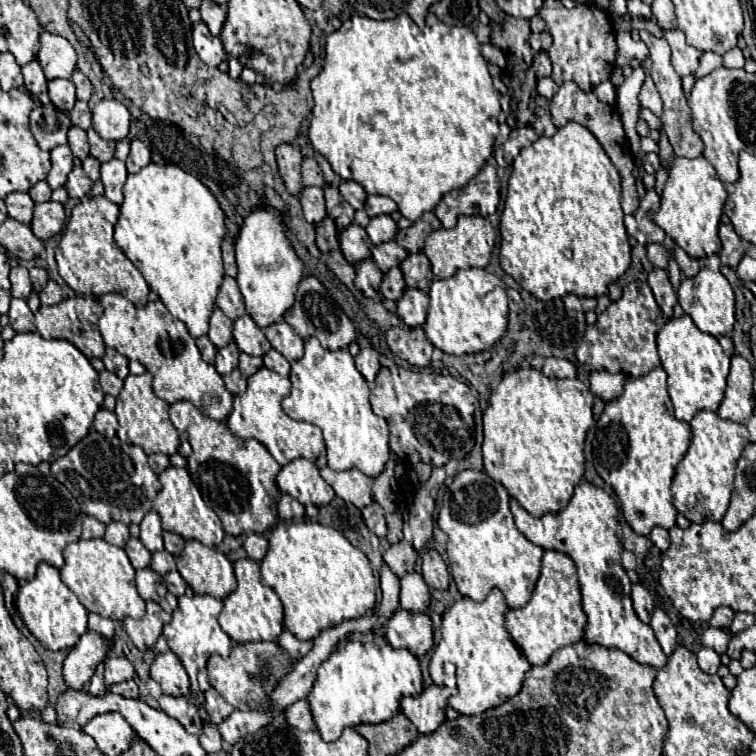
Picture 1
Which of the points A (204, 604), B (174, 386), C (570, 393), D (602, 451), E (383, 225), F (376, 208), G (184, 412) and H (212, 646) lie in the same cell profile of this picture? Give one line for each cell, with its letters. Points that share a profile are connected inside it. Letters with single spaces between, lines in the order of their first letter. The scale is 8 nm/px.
A H
B
C
D
E
F
G

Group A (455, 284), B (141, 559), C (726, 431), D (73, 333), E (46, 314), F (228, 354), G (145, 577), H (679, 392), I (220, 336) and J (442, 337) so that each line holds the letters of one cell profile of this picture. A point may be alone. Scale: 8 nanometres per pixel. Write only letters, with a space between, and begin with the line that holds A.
A J
B
C
D E
F
G
H
I

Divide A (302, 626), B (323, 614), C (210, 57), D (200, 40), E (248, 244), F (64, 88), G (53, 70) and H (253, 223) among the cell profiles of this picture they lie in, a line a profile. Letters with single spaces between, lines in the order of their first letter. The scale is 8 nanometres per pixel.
A B
C D
E H
F
G

